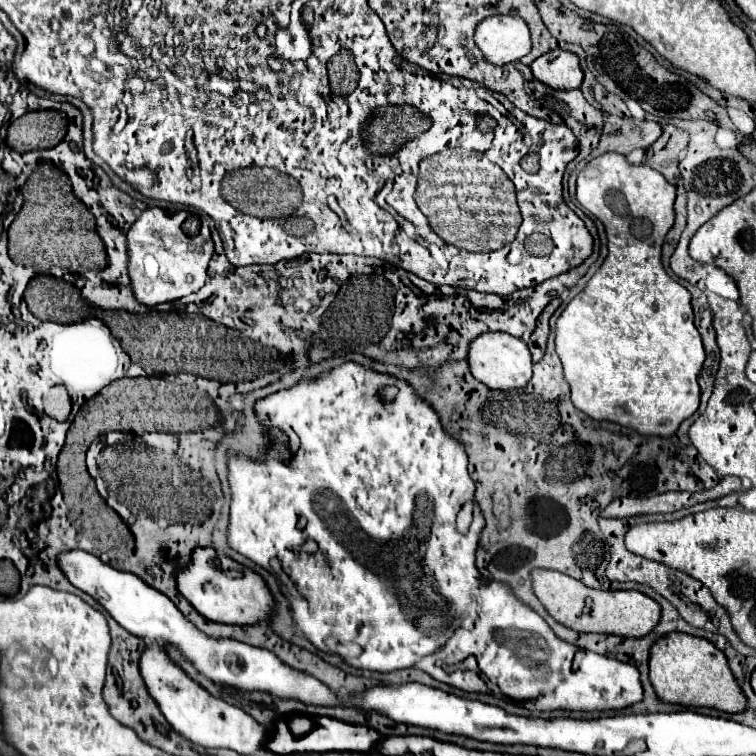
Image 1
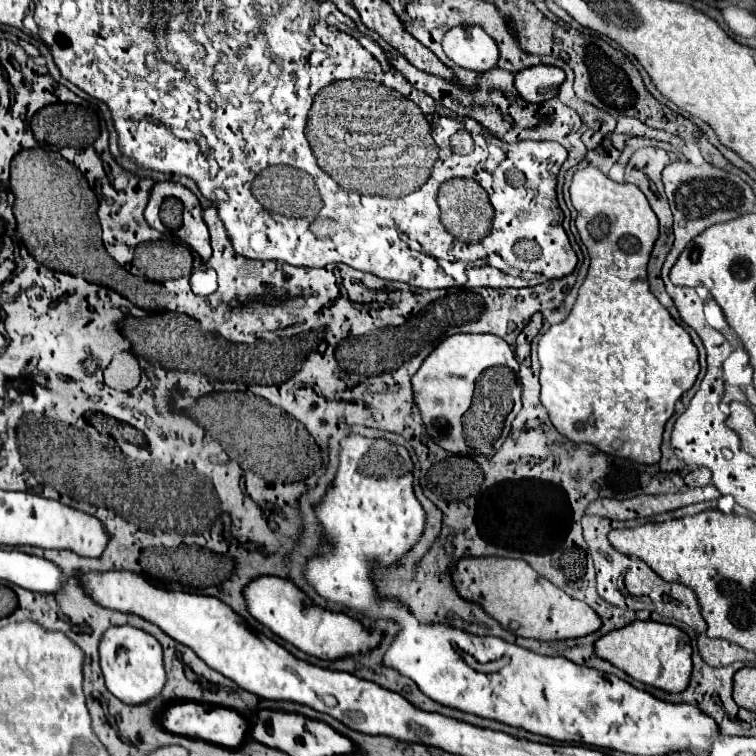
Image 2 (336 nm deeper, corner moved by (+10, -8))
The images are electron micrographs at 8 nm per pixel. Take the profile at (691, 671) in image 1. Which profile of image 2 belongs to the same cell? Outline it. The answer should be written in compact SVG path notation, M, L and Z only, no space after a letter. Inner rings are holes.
M632 622L616 632L608 632L596 642L596 654L624 670L634 680L640 680L648 686L660 688L670 694L680 694L688 688L692 678L692 648L688 636L670 624L660 622ZM684 640L684 646L678 642Z

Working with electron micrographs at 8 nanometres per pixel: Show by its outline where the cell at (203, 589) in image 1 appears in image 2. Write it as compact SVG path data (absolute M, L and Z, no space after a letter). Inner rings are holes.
M258 576L250 580L242 590L242 598L254 620L270 628L282 640L292 642L298 650L316 658L334 660L346 654L372 650L380 642L380 634L366 632L360 622L342 612L328 612L314 606L290 580L282 580L278 576Z

